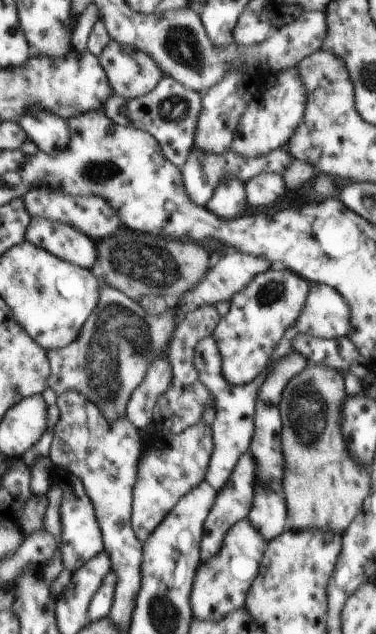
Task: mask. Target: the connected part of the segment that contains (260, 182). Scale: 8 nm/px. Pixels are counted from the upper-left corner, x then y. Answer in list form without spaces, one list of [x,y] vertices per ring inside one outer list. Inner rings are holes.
[[[270,172],[245,181],[244,191],[250,211],[255,211],[259,207],[269,207],[277,203],[285,193],[291,193],[285,187],[283,174]]]

